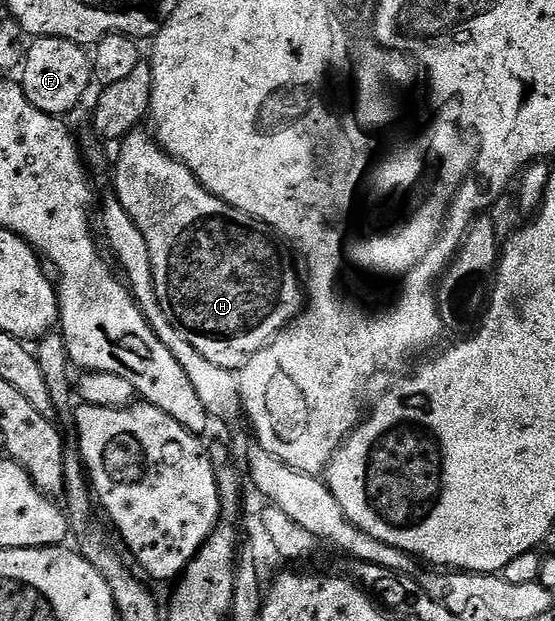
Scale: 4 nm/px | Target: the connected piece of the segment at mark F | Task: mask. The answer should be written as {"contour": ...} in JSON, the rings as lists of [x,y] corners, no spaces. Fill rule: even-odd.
{"contour":[[[56,37],[35,38],[34,43],[25,48],[24,58],[20,64],[20,72],[22,71],[22,79],[20,78],[20,86],[22,92],[28,97],[28,101],[32,105],[36,105],[36,109],[40,109],[49,115],[66,117],[66,114],[81,101],[86,95],[86,90],[92,87],[92,59],[88,54],[87,48],[80,43],[73,43],[67,39],[57,39]]]}

